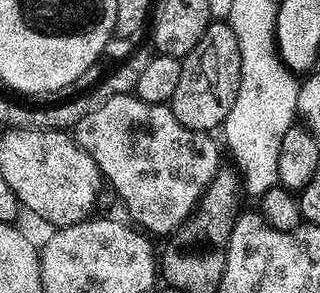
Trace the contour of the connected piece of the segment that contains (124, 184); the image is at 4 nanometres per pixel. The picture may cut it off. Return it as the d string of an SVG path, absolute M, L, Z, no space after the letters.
M135 93L114 96L106 100L102 108L94 108L94 112L82 116L82 120L78 120L74 128L74 137L76 143L92 157L94 164L98 164L107 185L109 182L116 189L117 196L124 201L129 214L127 217L152 236L168 236L180 229L188 215L196 209L196 203L204 194L205 188L212 183L212 177L222 164L221 147L218 142L216 147L211 133L186 128L180 123L178 116L174 116L171 105L143 102Z

